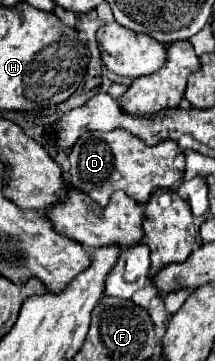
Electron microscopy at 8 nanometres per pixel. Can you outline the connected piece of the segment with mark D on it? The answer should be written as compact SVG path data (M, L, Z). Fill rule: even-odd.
M125 130L83 134L69 152L69 164L69 184L75 190L85 192L101 208L109 204L111 194L117 190L123 190L133 200L139 200L139 204L145 204L155 190L169 190L185 174L185 156L177 142L147 146Z

